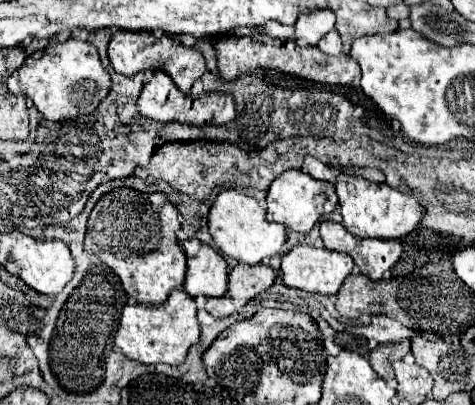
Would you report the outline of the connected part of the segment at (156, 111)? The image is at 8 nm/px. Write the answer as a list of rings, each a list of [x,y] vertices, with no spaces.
[[[156,70],[154,76],[144,84],[142,94],[138,98],[138,112],[146,118],[152,118],[156,122],[184,122],[184,124],[192,124],[192,126],[208,126],[208,124],[226,124],[230,120],[234,120],[236,116],[236,108],[234,108],[234,96],[232,94],[222,94],[222,92],[210,92],[210,94],[202,94],[198,98],[192,100],[190,94],[182,94],[178,90],[178,86],[174,86],[174,80],[162,72]]]

